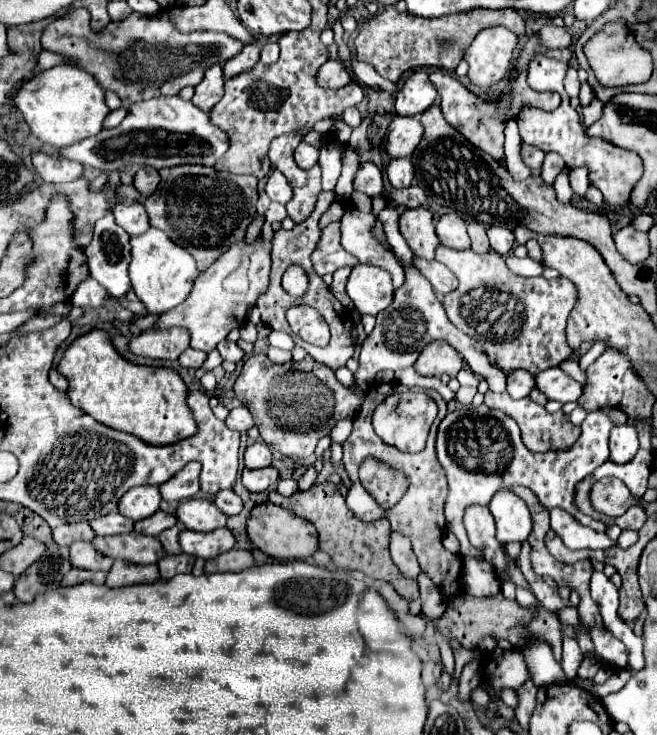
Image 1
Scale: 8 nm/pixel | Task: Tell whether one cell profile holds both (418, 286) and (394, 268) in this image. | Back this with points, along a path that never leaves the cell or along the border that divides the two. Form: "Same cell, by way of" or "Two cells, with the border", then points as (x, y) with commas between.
Two cells, with the border (395, 289), (399, 289), (400, 287), (404, 286), (404, 268)

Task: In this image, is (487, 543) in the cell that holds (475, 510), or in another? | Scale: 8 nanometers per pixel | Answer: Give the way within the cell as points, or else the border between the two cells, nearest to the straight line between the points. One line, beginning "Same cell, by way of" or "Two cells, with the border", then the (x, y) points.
Same cell, by way of (487, 527)

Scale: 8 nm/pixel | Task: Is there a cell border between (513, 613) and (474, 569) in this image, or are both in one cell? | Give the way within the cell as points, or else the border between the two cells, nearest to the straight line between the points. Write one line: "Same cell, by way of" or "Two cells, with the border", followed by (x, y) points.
Two cells, with the border (462, 593), (471, 595), (473, 598), (488, 598), (496, 596), (497, 594), (501, 594)

